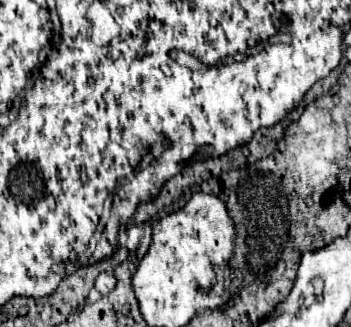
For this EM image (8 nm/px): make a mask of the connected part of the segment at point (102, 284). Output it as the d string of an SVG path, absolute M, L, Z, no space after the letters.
M100 273L98 275L98 279L96 279L96 289L100 291L100 293L108 293L108 291L112 291L112 287L116 285L116 279L114 279L114 275L108 275L108 273Z

